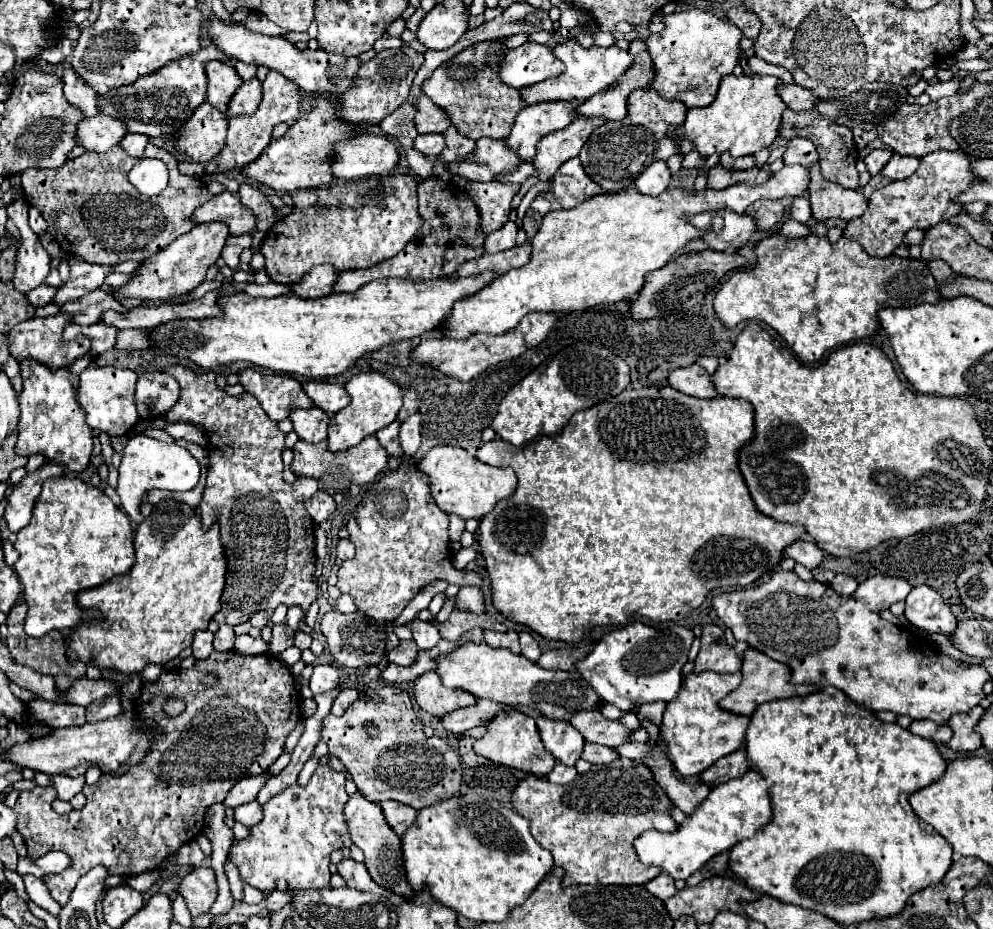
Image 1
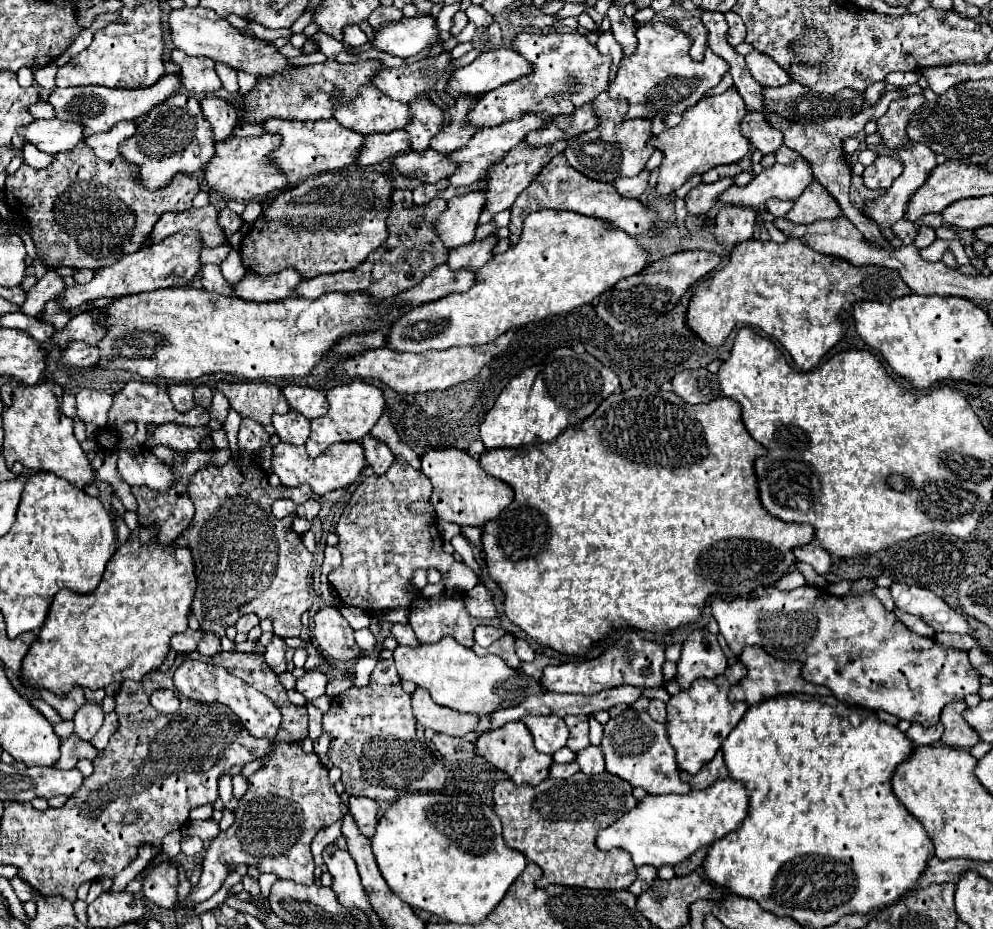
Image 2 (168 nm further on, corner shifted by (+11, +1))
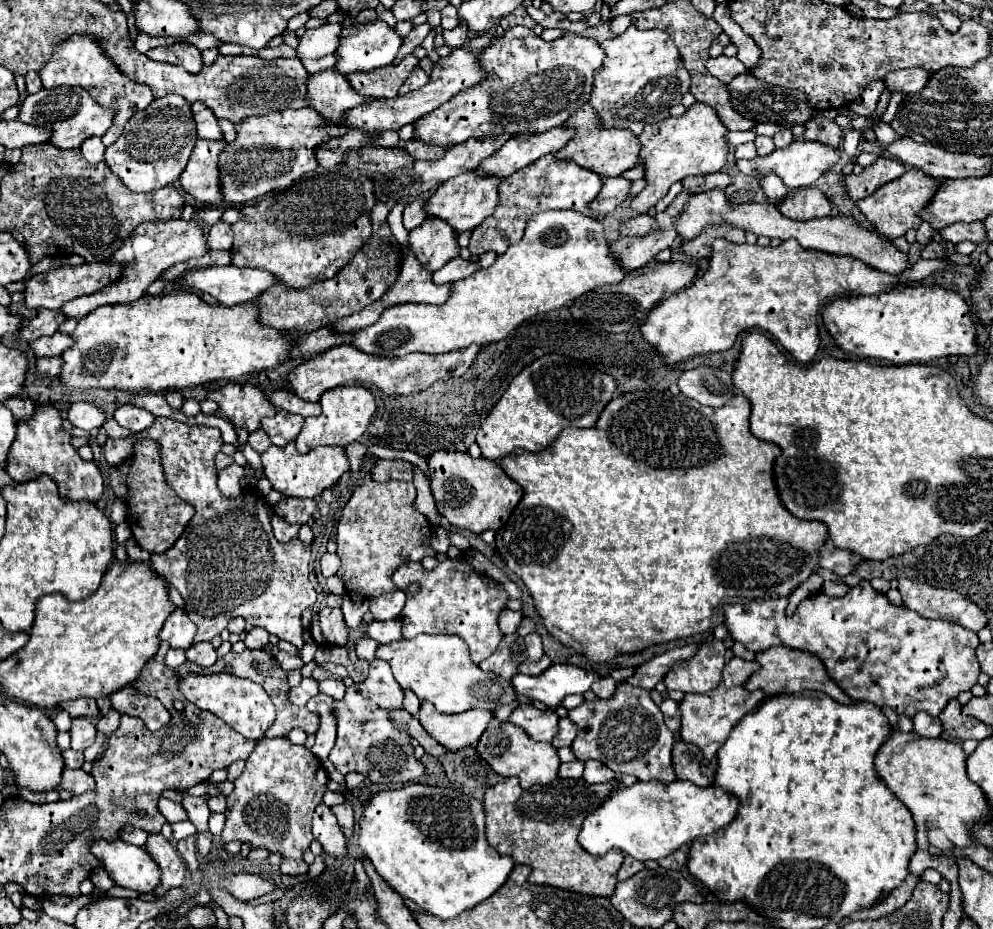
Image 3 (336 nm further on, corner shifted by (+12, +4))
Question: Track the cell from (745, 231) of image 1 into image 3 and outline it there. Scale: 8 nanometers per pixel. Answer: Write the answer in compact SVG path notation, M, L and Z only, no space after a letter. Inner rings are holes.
M548 154L536 160L536 164L528 164L528 168L522 168L520 172L514 172L508 176L508 180L500 186L500 204L498 210L488 216L480 226L474 228L470 238L470 252L474 256L480 256L482 252L494 250L496 254L502 254L510 244L518 242L522 238L522 232L526 228L526 220L540 210L576 210L592 218L604 218L606 214L598 214L590 210L592 200L600 194L602 178L594 172L588 172L580 168L578 164L568 164L568 160L556 160L556 156Z

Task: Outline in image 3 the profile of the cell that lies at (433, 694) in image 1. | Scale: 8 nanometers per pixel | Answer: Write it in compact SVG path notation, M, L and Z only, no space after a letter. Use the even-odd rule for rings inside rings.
M422 700L418 718L424 730L432 738L436 738L448 750L456 752L468 744L476 744L494 716L492 712L484 712L484 710L468 710L462 714L442 714L434 708L432 702Z

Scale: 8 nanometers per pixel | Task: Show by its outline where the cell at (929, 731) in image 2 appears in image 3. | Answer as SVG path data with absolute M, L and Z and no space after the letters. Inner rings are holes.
M926 712L914 716L914 732L922 738L938 738L942 734L942 724L938 718L932 718Z

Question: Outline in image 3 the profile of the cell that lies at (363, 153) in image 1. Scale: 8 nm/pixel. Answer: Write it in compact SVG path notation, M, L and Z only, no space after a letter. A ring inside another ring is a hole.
M314 108L250 116L248 120L242 120L236 130L238 138L228 144L220 156L224 200L230 204L246 204L276 188L290 186L306 172L318 168L316 148L320 148L320 144L348 132L342 124L324 120Z

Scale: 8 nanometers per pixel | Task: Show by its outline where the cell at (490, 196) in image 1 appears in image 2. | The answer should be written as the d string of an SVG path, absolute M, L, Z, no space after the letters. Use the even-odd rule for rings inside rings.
M477 191L453 197L433 223L433 229L447 249L455 249L473 241L477 215L481 215L481 195Z

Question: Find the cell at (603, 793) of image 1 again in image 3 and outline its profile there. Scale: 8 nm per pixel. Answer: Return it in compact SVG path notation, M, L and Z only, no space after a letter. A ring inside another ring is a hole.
M506 778L504 782L490 786L484 794L488 842L500 854L512 854L516 864L532 866L532 884L548 884L590 896L612 896L618 884L616 872L624 862L624 852L612 850L606 856L596 858L584 852L576 838L584 818L608 800L618 786L618 778L604 784L588 784L584 778L556 778L550 784L524 790L520 788L518 778Z

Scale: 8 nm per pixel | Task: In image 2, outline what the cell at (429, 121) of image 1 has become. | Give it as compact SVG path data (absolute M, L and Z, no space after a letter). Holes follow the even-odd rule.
M361 87L359 95L353 99L345 99L343 93L339 89L333 91L333 117L347 129L357 131L361 135L369 135L373 131L381 131L381 133L389 133L395 129L403 129L409 123L409 107L389 99L387 95L381 95L381 91L377 91L377 87Z

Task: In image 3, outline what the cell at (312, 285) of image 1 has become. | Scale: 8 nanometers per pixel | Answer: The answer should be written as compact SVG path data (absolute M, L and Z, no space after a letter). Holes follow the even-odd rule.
M220 266L220 268L200 268L186 272L178 278L182 284L190 286L194 292L208 292L224 306L236 306L242 302L254 302L260 292L276 284L276 276L268 270Z

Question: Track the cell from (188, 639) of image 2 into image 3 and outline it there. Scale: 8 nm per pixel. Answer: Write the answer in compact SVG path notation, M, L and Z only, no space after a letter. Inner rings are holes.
M176 608L176 610L168 616L166 624L164 624L162 630L160 630L160 638L162 638L164 642L168 642L172 648L184 648L184 650L192 644L194 634L196 634L194 622L192 622L192 620L186 616L186 612L180 610L180 608Z

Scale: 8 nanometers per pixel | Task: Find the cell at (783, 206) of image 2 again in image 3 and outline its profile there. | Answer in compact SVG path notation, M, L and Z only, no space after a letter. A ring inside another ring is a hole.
M768 174L766 178L762 178L760 186L762 186L764 194L768 196L768 202L772 202L772 204L778 204L788 196L788 188L776 174Z

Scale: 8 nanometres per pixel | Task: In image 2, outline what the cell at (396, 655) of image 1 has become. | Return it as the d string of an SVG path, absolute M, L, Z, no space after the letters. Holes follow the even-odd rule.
M449 635L443 637L439 643L421 644L417 647L397 647L393 651L393 661L403 681L413 681L417 687L427 689L437 705L443 705L461 713L485 715L497 709L519 705L529 695L543 693L543 687L539 685L537 679L531 679L517 669L511 671L511 667L497 655L477 657L471 649L461 647Z

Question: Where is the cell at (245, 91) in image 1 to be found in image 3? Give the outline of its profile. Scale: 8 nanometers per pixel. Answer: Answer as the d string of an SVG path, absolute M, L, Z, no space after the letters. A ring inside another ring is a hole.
M194 102L192 104L192 114L198 126L198 136L200 138L208 138L208 140L222 140L222 130L218 126L218 118L214 116L214 112L210 108L206 108L206 104Z

